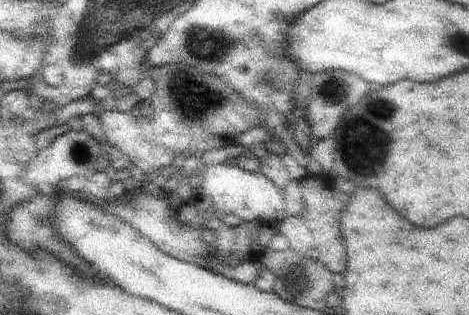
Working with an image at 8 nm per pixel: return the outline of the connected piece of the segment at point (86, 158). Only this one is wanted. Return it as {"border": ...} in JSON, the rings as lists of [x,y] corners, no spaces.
{"border":[[[86,130],[66,131],[49,147],[38,151],[38,154],[29,162],[29,165],[25,166],[23,180],[40,190],[60,186],[60,182],[64,178],[70,178],[70,176],[84,176],[87,179],[95,173],[96,163],[101,151],[102,145],[94,140],[94,137]]]}

